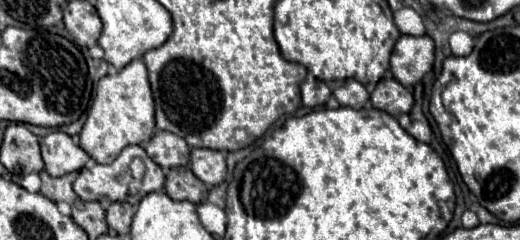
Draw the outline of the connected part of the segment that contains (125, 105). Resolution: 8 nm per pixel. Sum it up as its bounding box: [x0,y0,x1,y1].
[80,60,154,164]

